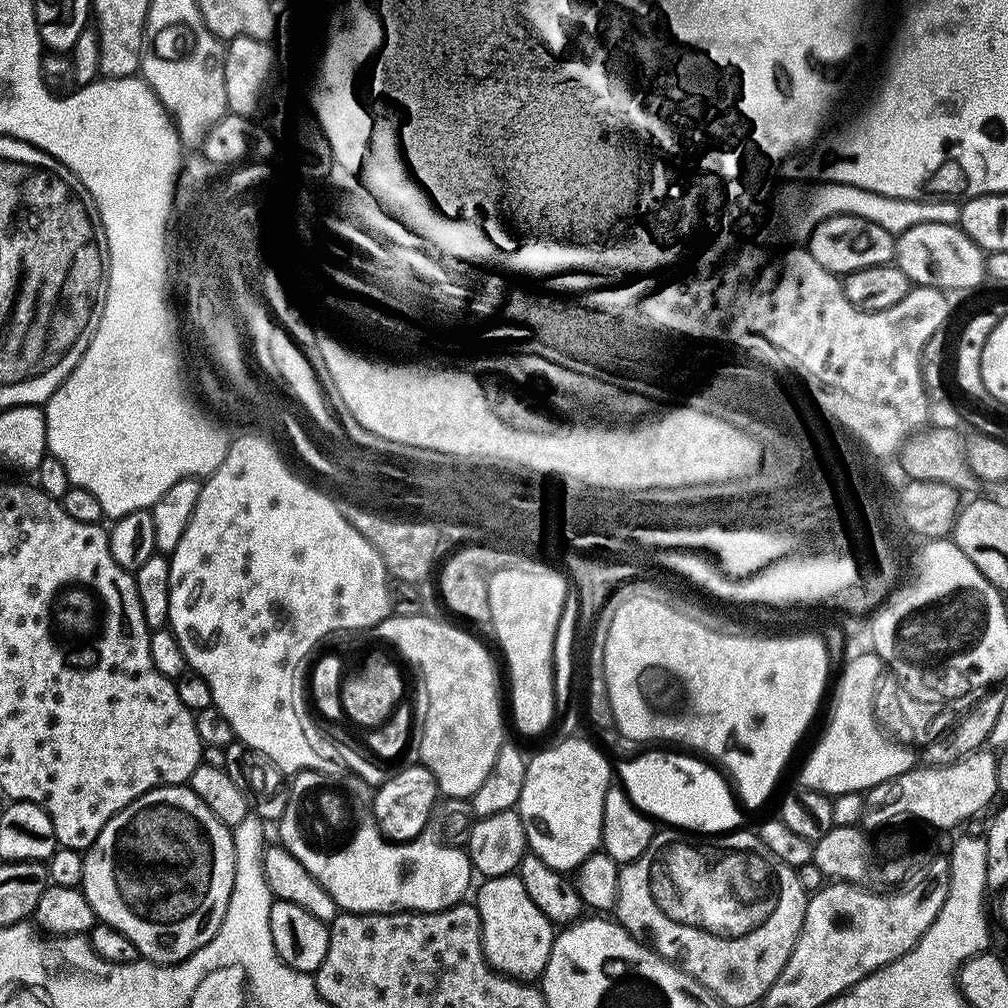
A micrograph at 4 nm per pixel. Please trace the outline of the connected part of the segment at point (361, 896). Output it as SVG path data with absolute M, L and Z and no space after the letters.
M328 770L298 772L291 777L288 801L283 818L278 821L279 843L334 898L337 909L345 912L437 912L461 903L473 887L472 860L463 847L445 844L439 839L417 838L393 843L380 832L372 805L374 788L362 776L343 774L331 776Z

